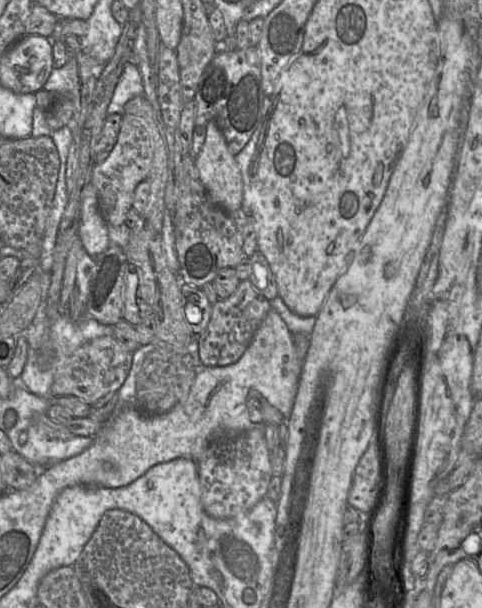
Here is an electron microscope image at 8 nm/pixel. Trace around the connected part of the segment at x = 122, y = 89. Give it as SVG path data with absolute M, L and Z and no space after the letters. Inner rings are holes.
M127 62L115 87L107 113L123 114L125 104L132 98L143 95L144 86L142 76L137 65Z

